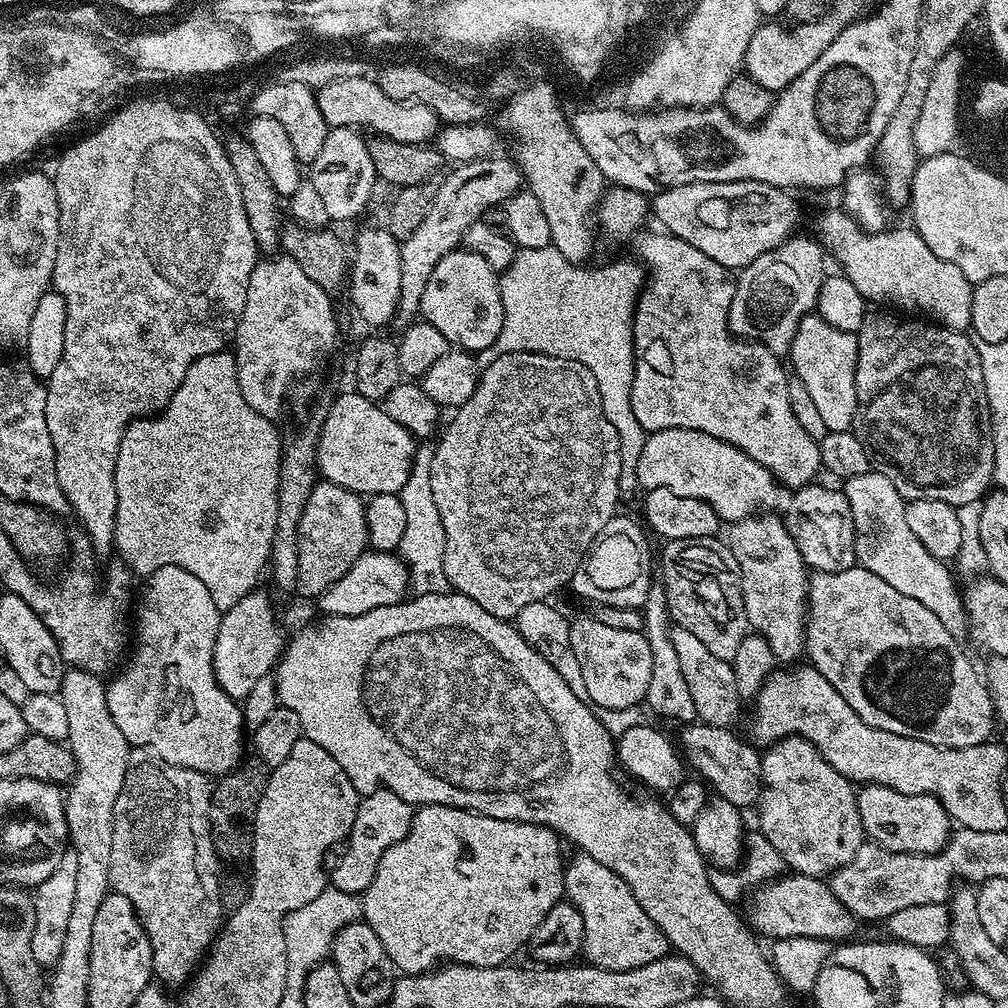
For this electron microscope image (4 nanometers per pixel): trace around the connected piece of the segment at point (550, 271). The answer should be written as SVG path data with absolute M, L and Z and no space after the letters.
M551 246L539 248L538 250L530 250L529 248L519 249L514 258L514 262L510 262L510 266L505 272L499 273L502 310L504 311L502 330L498 334L496 341L490 346L486 346L486 350L475 353L476 363L480 366L494 362L496 357L506 354L507 352L537 352L538 354L546 354L547 356L553 356L554 358L566 358L567 360L582 362L582 366L586 366L586 370L590 370L590 374L594 374L594 382L598 382L598 394L602 398L602 410L606 414L610 426L614 426L614 430L618 430L620 449L622 450L620 491L625 497L632 496L635 492L638 492L636 467L638 466L638 454L642 454L642 446L644 445L644 438L646 435L644 428L638 426L638 418L634 418L634 410L630 406L630 390L632 389L632 383L634 382L634 366L636 365L636 355L632 349L632 318L636 315L636 301L639 300L640 293L643 292L646 287L645 269L641 267L639 263L636 264L630 260L616 260L613 264L606 264L602 268L592 268L587 272L587 267L577 266L572 264L569 260L564 260L562 254L558 254L558 250Z

